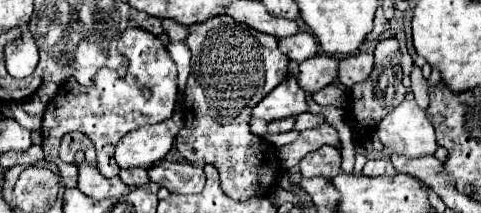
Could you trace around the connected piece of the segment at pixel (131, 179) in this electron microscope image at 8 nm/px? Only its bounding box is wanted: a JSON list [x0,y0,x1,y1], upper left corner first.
[120,169,150,187]

